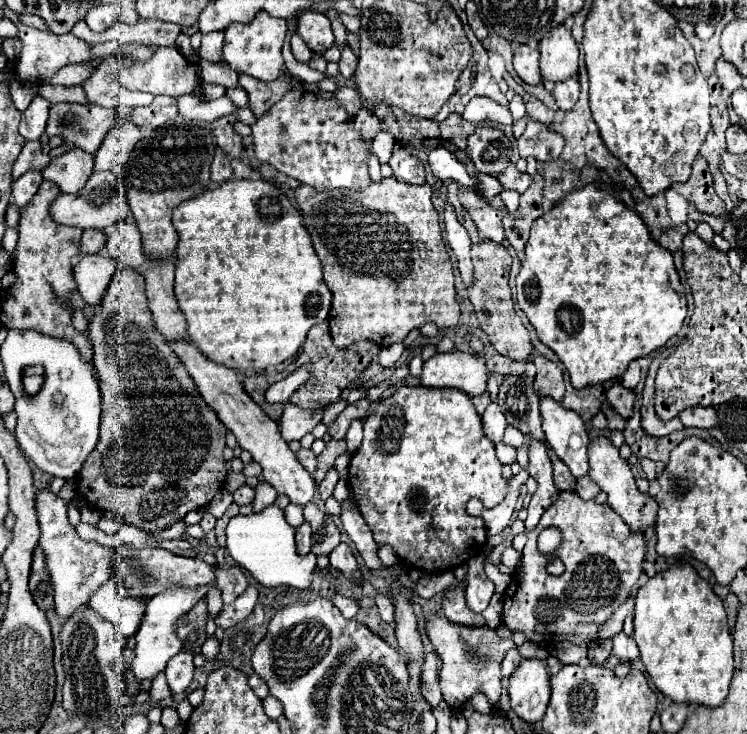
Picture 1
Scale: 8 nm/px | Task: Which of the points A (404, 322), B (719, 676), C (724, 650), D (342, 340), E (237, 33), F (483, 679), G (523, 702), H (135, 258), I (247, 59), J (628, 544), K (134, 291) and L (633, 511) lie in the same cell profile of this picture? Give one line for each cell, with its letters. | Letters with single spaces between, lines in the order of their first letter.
A D
B C
E I
F
G
H
J
K
L

